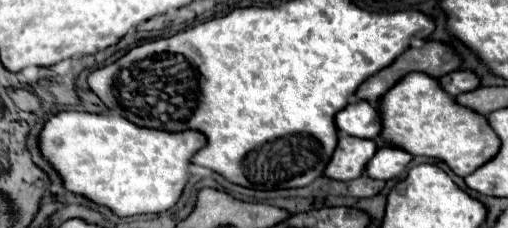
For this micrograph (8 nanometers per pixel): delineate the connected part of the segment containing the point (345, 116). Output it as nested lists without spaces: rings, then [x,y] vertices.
[[[363,100],[347,104],[347,108],[335,114],[335,128],[355,138],[377,140],[381,134],[381,120],[377,114],[377,106]]]

